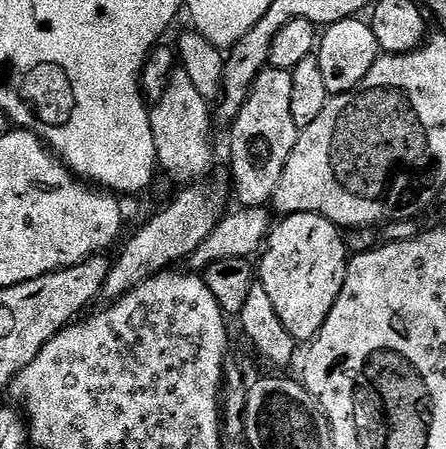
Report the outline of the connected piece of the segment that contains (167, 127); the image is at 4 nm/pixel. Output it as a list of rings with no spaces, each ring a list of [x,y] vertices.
[[[177,68],[171,73],[171,79],[169,80],[169,88],[165,88],[165,96],[161,96],[161,100],[154,103],[150,107],[151,112],[151,127],[153,128],[153,144],[155,145],[155,156],[160,167],[163,166],[167,169],[167,174],[171,178],[176,178],[177,181],[183,182],[179,184],[194,184],[198,183],[200,180],[206,179],[208,177],[207,169],[211,166],[211,114],[213,118],[212,107],[205,100],[205,96],[200,96],[197,92],[197,88],[189,80],[189,75],[182,69]]]

